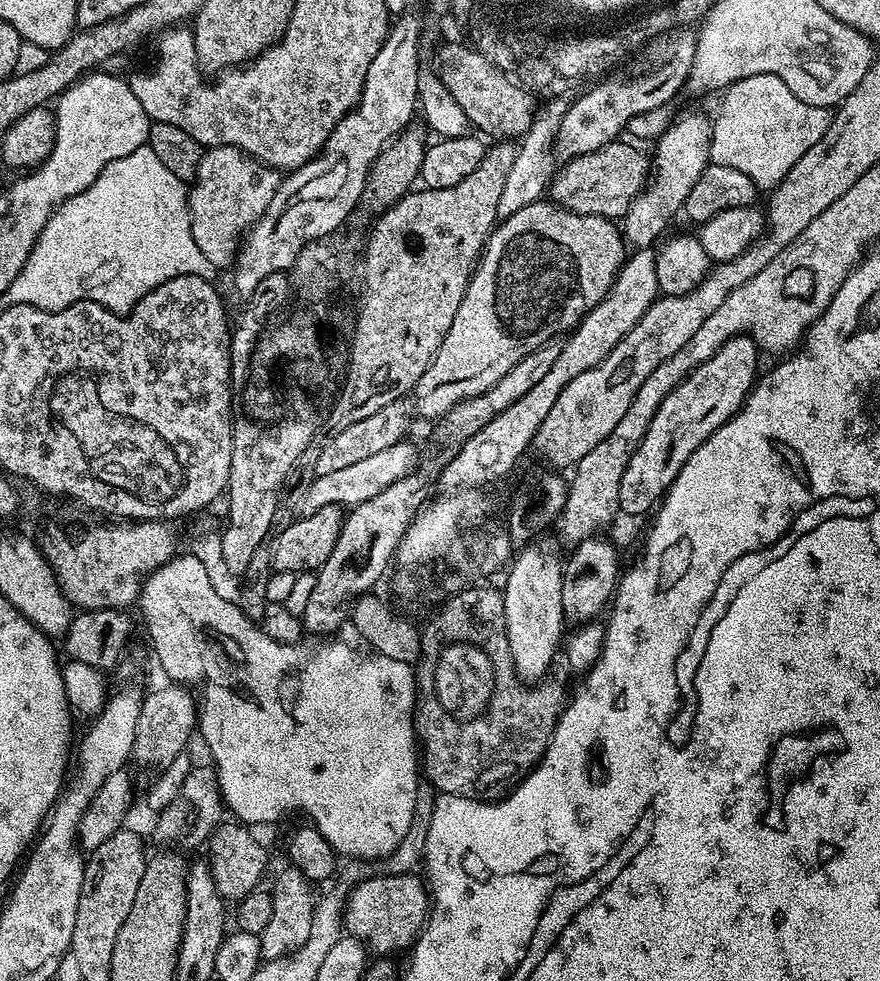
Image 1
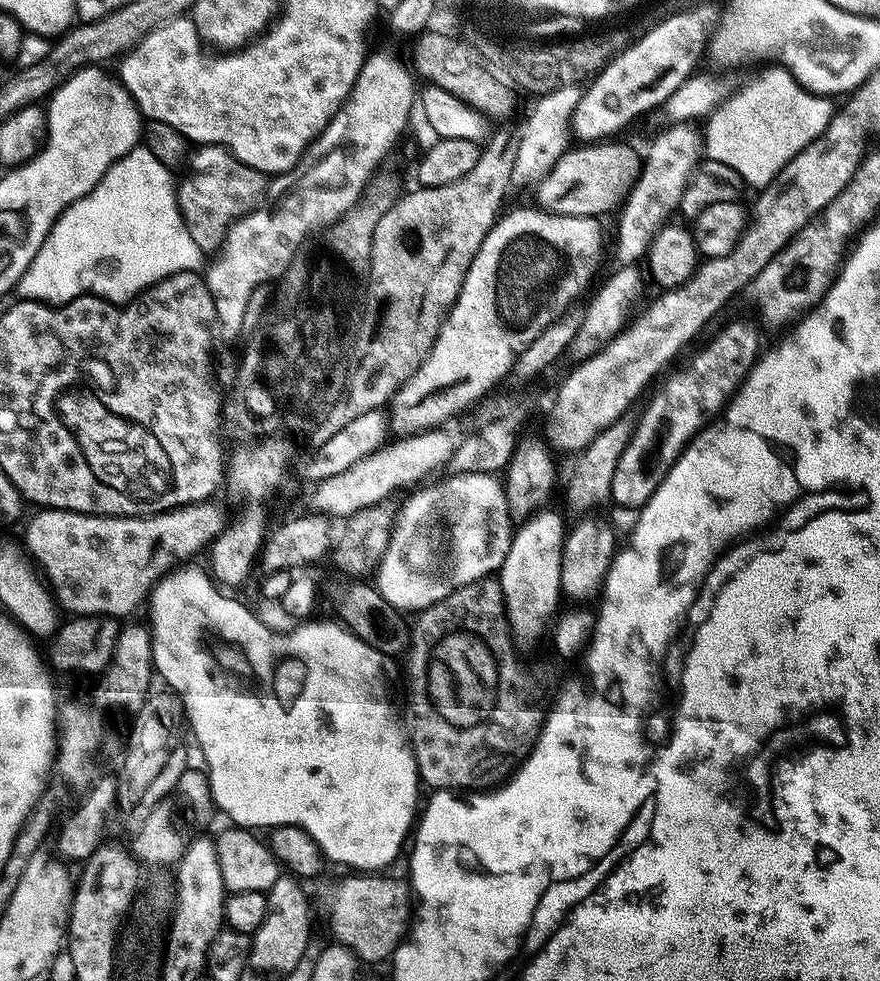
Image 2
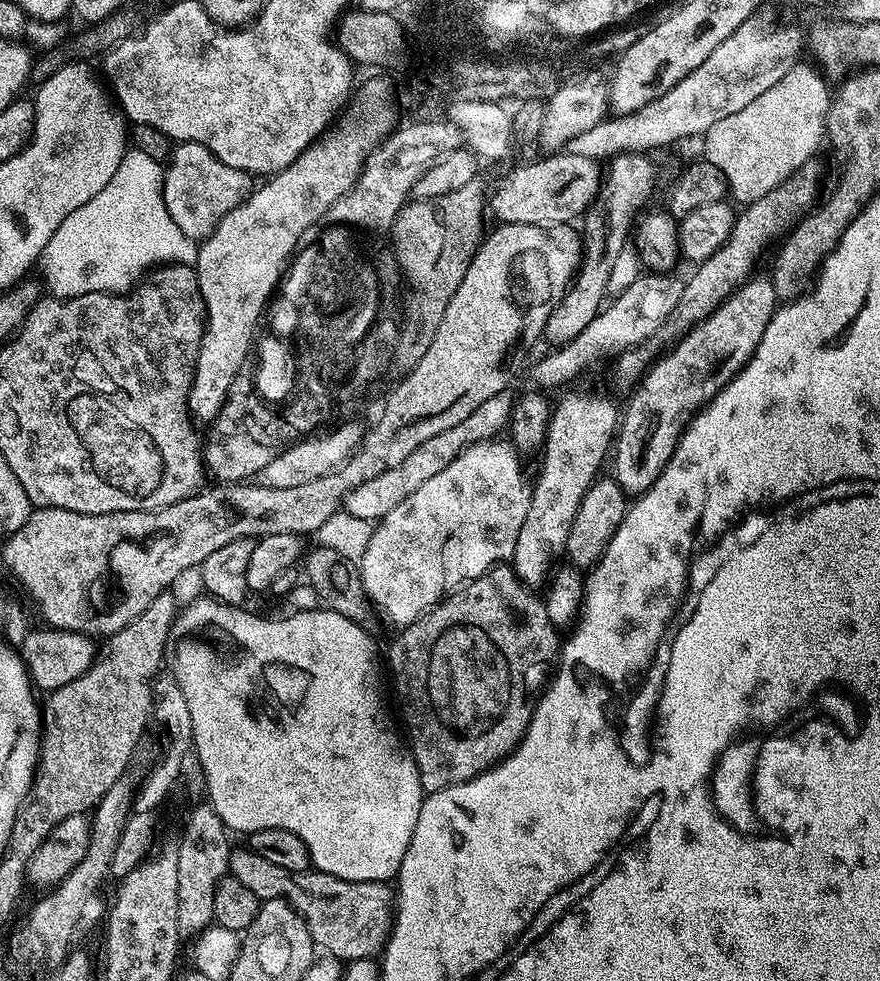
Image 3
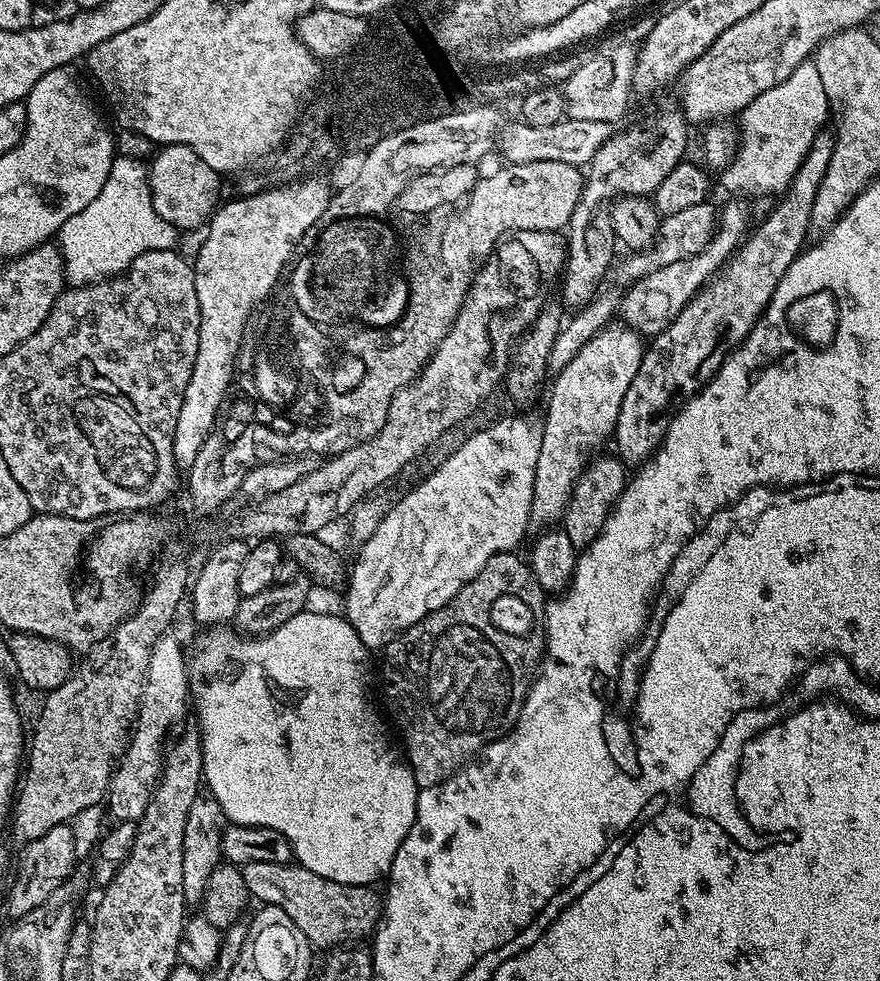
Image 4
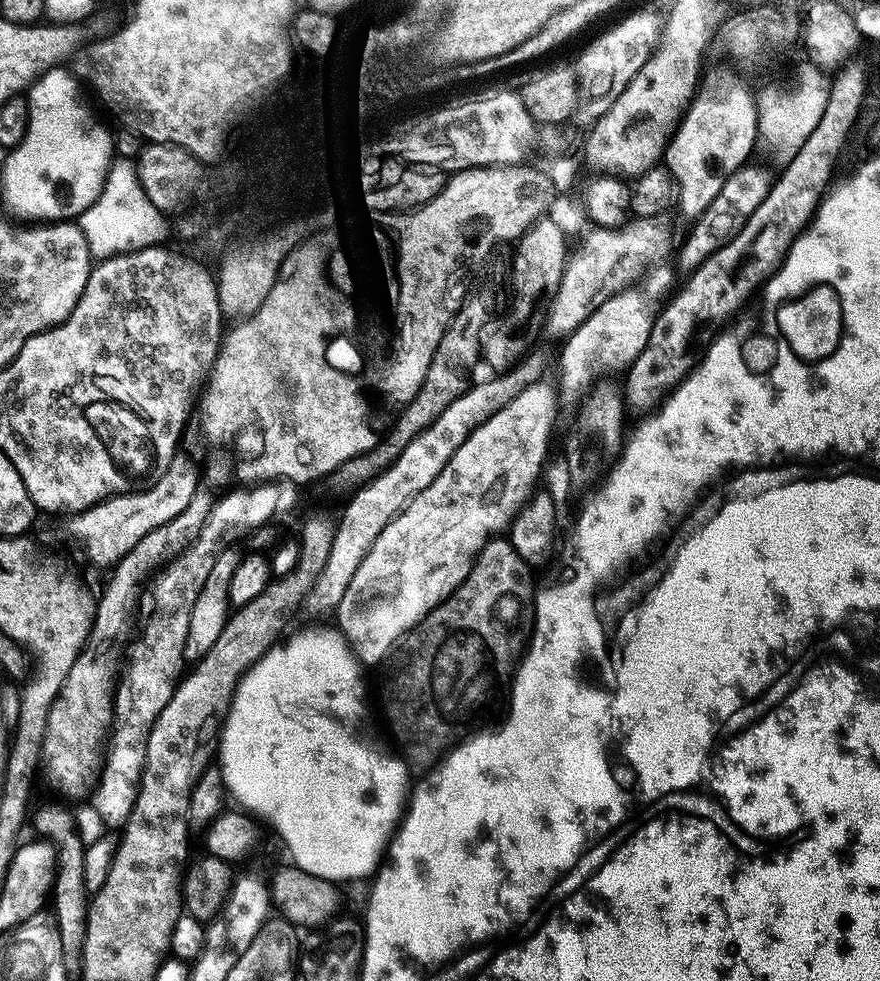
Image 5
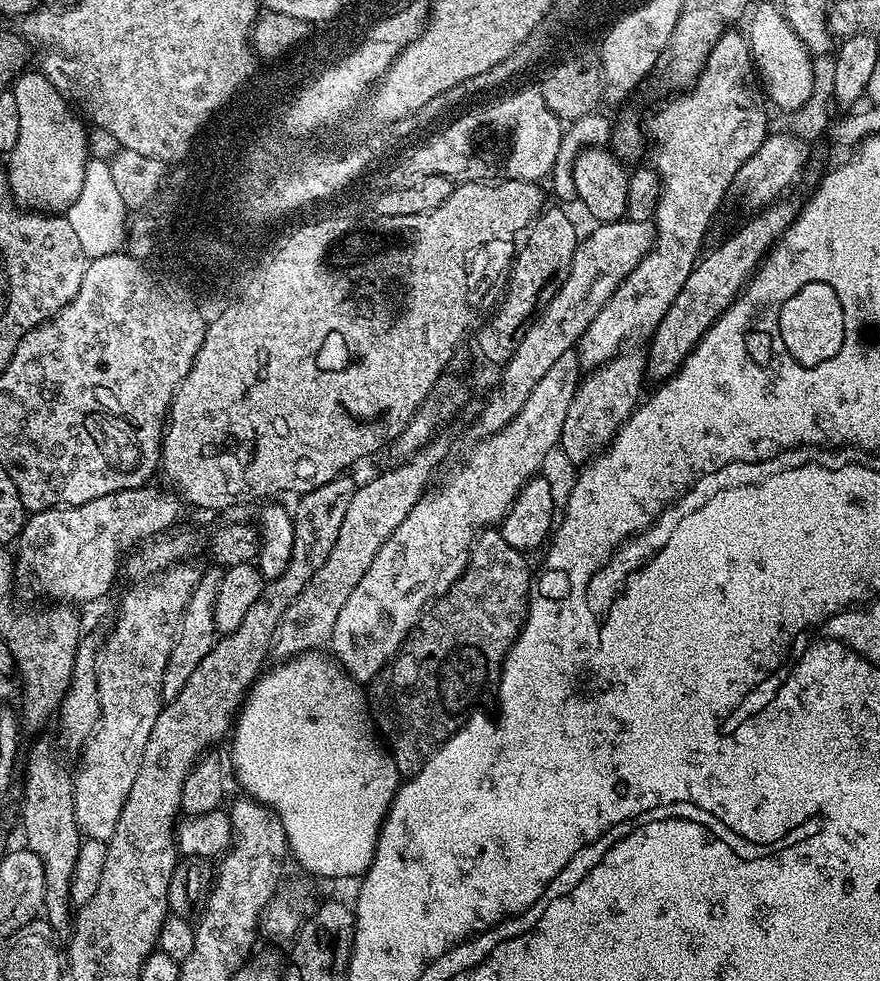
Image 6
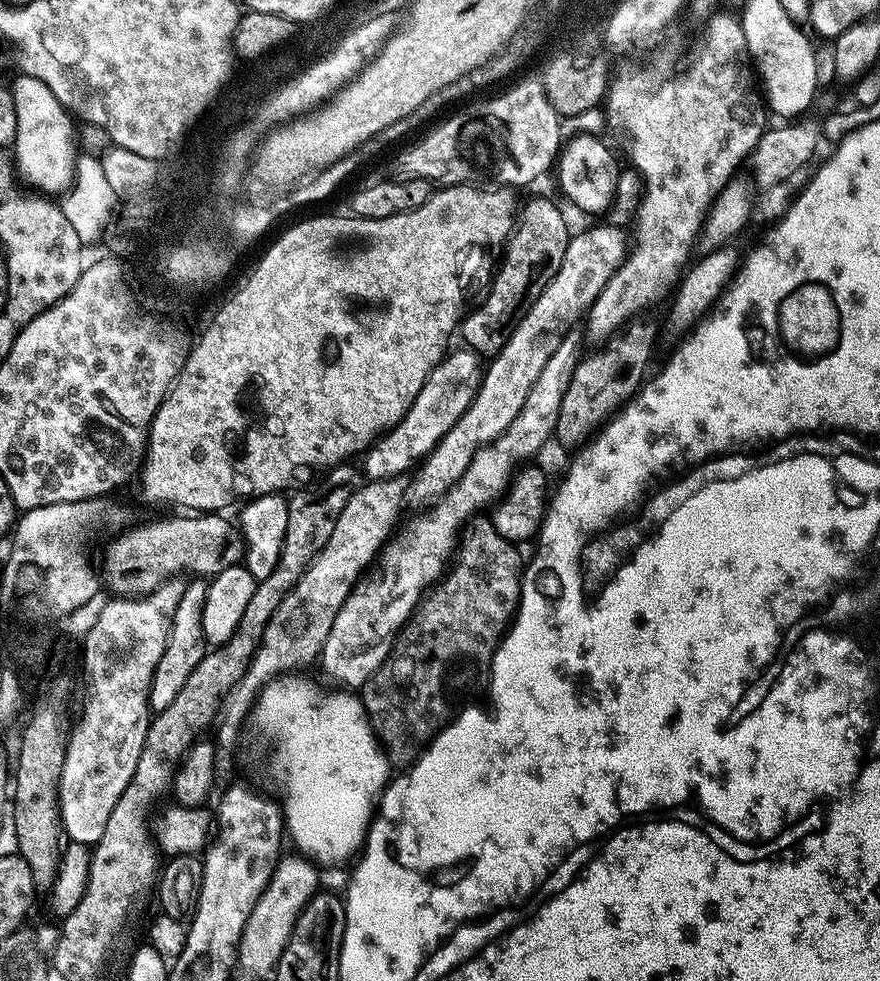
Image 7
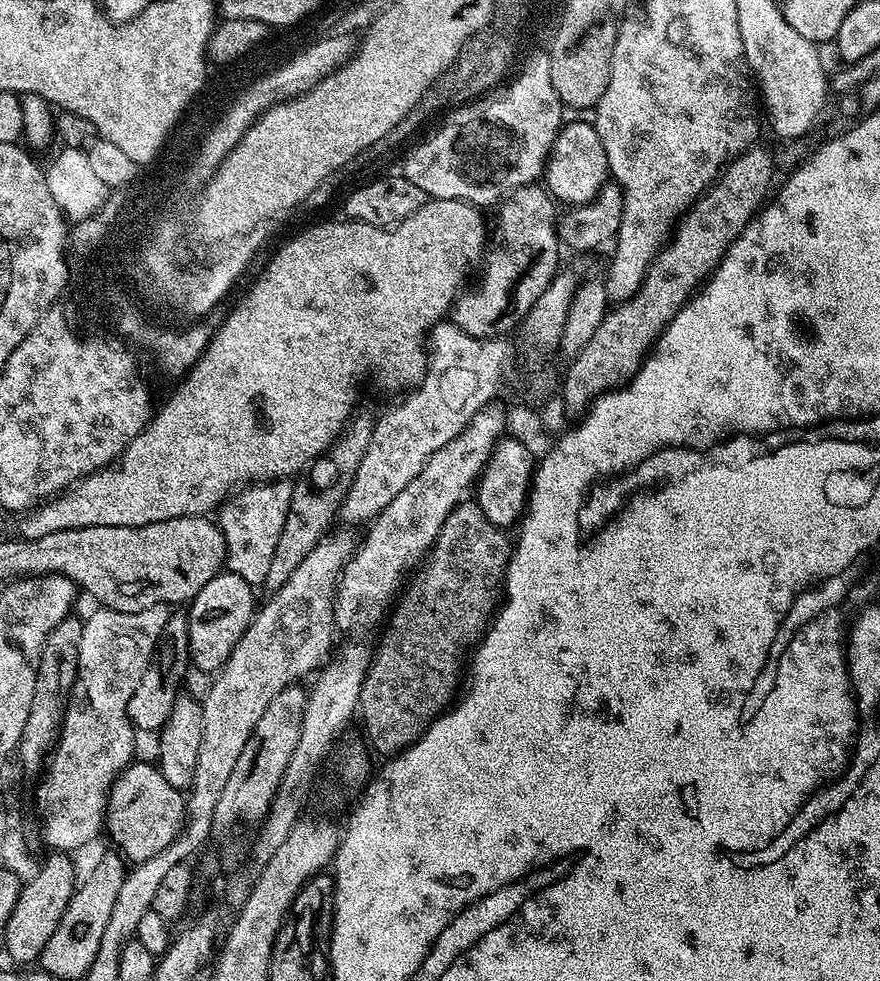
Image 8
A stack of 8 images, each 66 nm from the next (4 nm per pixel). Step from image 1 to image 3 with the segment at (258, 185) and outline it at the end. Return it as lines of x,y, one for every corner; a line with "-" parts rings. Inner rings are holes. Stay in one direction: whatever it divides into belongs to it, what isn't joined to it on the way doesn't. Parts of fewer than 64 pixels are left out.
181,141
170,155
163,182
163,201
171,220
191,240
202,242
227,212
245,201
254,188
251,173
226,166
201,143

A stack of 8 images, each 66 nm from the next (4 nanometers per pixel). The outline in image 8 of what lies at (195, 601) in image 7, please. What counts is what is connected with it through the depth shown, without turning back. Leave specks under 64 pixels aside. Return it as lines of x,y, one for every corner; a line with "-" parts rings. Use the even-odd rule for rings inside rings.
176,610
168,617
168,624
161,636
158,651
154,656
154,666
148,667
142,674
142,682
138,682
138,690
134,690
134,698
128,703
128,721
141,733
159,733
170,718
172,707
180,689
180,679
190,672
190,653
188,651
188,617
183,611

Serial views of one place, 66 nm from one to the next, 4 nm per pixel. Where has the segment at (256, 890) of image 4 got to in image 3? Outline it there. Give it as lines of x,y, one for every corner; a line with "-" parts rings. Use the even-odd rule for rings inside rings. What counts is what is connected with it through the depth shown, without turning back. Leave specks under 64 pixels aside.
242,846
229,853
229,873
249,887
262,902
287,901
306,922
313,945
322,948
320,950
327,955
347,962
370,960
383,953
394,915
394,892
385,881
348,880
315,870
288,871

